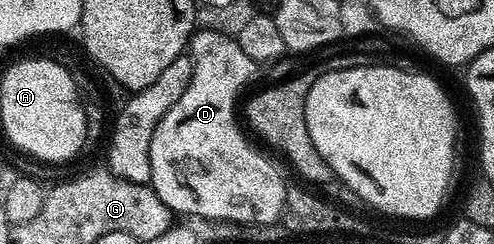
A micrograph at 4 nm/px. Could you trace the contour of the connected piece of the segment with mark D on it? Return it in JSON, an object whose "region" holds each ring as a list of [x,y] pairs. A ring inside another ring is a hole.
{"region":[[[206,28],[198,29],[193,37],[189,39],[187,53],[193,60],[191,84],[187,84],[187,92],[183,92],[183,96],[179,96],[179,100],[175,100],[175,104],[171,104],[167,116],[163,116],[163,120],[159,120],[159,124],[155,128],[155,136],[151,136],[151,176],[149,177],[149,182],[153,187],[153,191],[159,196],[159,200],[163,200],[163,204],[167,204],[167,208],[172,210],[174,215],[177,216],[183,214],[182,216],[205,217],[217,221],[233,222],[236,224],[253,223],[255,225],[271,224],[278,221],[284,212],[287,182],[281,179],[281,174],[277,171],[276,164],[271,159],[264,158],[245,139],[246,131],[244,129],[241,131],[237,127],[237,118],[239,122],[239,99],[242,97],[241,89],[248,84],[249,77],[252,76],[253,70],[255,70],[255,64],[251,60],[251,56],[247,56],[247,52],[243,52],[243,48],[239,48],[236,37],[227,35],[223,31]],[[249,182],[253,182],[253,190],[229,190],[229,186],[249,186]]]}

